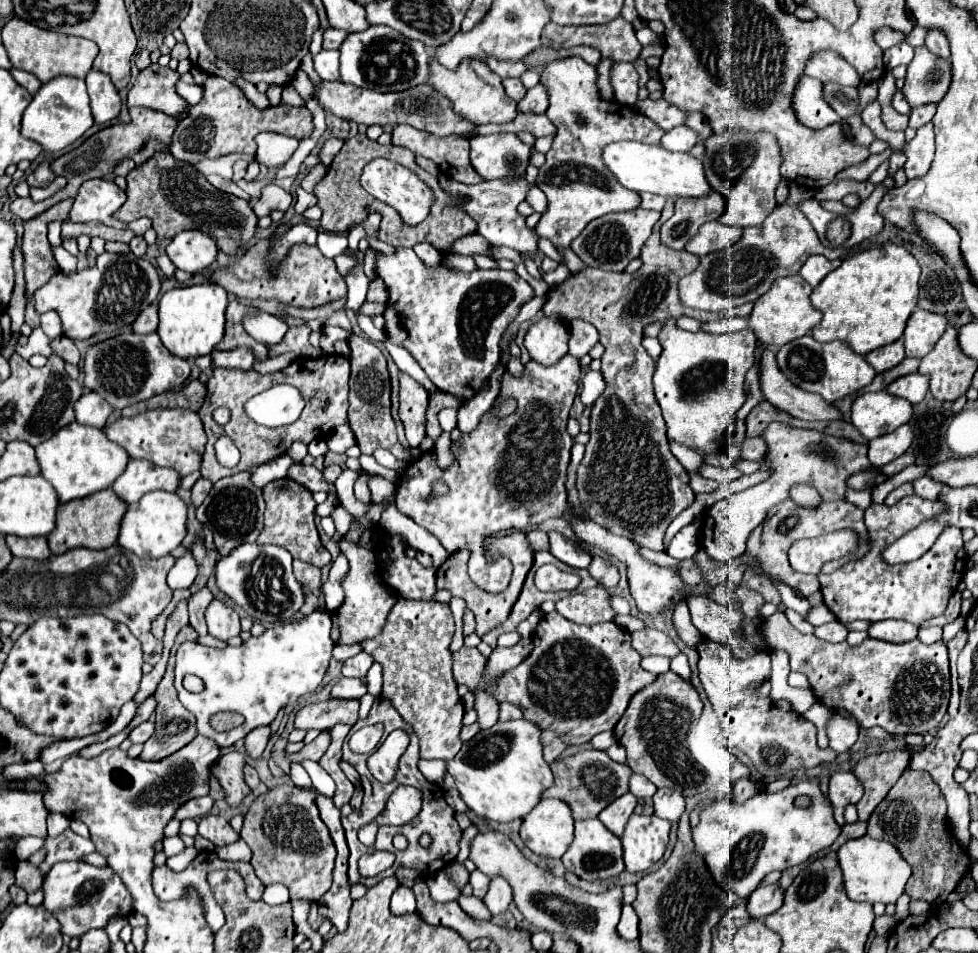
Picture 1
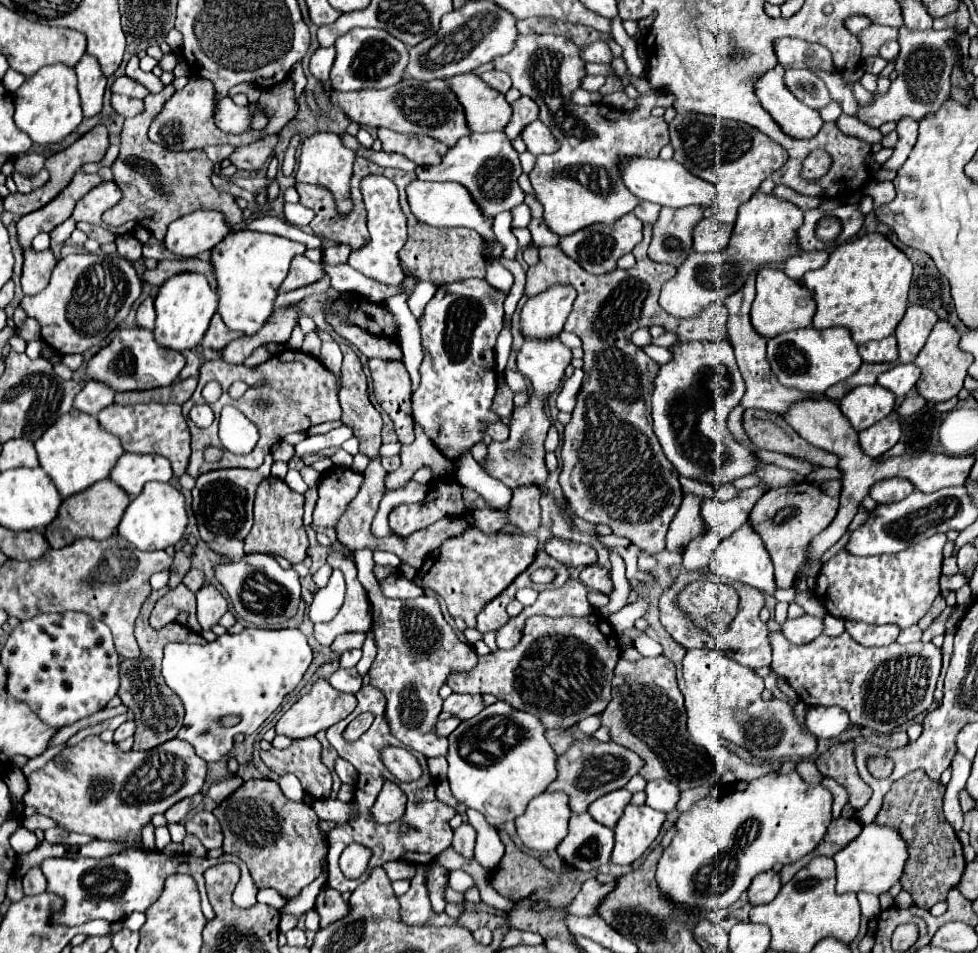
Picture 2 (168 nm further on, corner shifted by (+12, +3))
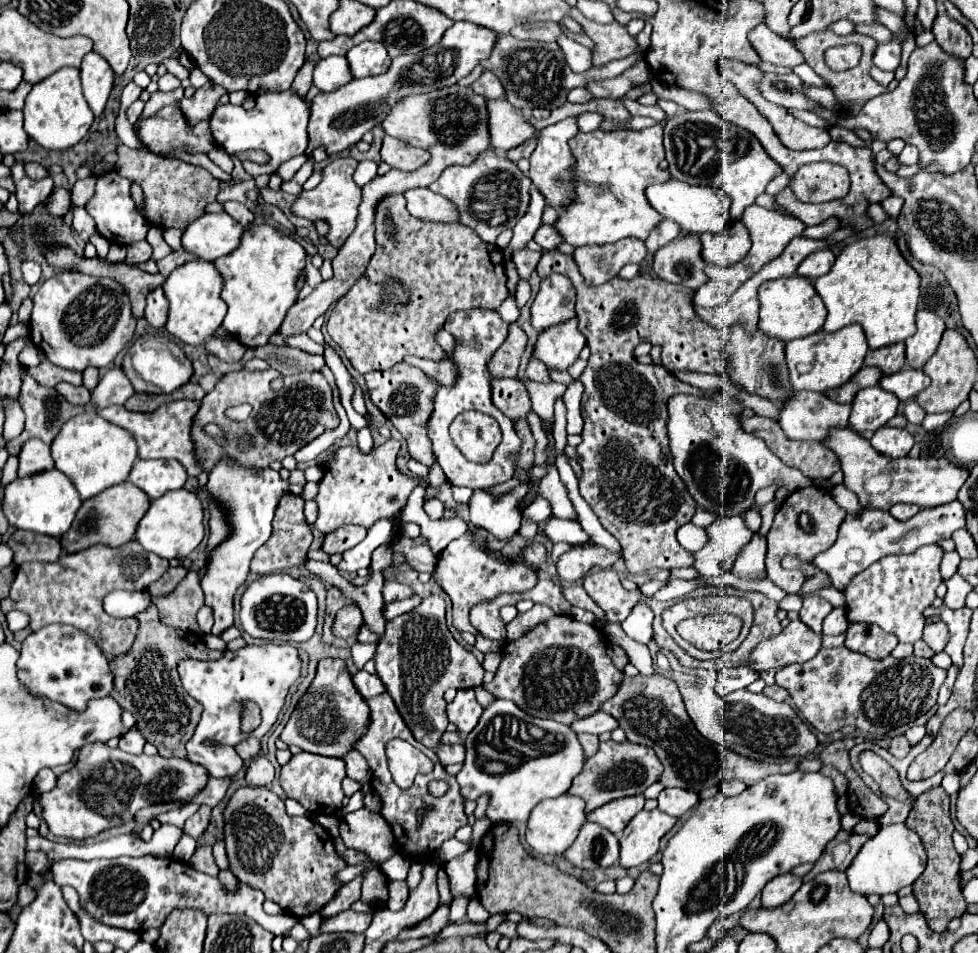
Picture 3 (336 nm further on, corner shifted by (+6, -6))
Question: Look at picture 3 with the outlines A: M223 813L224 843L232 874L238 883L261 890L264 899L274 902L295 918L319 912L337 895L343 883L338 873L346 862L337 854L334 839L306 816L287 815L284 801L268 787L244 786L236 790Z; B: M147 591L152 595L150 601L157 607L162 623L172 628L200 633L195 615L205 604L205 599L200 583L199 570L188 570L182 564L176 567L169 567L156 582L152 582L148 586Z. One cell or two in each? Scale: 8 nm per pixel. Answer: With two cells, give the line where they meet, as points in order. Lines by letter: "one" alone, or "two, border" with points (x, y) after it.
A: one
B: two, border (188, 570), (171, 591), (164, 595), (152, 596)

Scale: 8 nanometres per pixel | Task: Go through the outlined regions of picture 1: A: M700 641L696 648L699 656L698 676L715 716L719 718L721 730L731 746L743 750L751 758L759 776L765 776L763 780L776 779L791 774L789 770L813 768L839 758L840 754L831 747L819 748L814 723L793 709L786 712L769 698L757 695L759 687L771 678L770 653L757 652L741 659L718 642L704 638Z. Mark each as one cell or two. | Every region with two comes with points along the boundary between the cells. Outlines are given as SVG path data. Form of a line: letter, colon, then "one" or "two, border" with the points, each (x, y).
A: one

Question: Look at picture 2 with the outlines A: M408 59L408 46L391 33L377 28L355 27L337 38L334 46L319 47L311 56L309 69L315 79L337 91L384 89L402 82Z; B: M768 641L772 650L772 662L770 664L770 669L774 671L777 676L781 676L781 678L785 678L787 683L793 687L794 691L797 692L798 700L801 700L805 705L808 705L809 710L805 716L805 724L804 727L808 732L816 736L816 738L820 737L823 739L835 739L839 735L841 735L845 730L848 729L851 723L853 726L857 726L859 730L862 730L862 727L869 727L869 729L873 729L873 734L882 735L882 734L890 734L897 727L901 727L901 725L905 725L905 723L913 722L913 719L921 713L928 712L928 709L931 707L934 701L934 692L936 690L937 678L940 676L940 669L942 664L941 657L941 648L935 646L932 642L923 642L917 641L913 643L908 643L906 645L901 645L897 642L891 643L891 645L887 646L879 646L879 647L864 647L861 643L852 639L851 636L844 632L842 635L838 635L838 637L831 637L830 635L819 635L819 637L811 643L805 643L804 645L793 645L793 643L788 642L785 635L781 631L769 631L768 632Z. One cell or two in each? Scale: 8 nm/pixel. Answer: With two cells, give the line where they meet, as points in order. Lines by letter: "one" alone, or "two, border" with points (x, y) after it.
A: two, border (334, 45), (335, 54), (329, 72), (328, 85)
B: two, border (810, 707), (816, 705), (840, 706), (848, 714), (851, 722)

